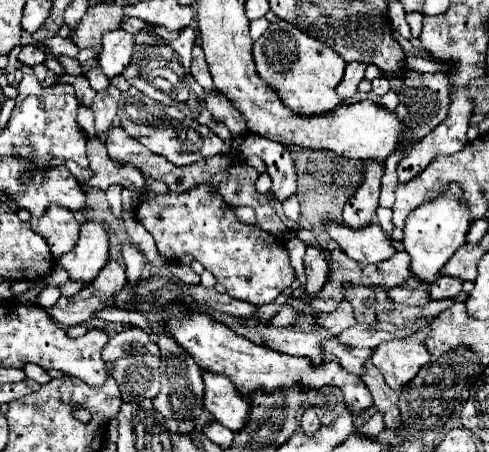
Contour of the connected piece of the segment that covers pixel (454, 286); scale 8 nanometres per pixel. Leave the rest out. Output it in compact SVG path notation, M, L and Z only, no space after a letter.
M439 276L437 284L431 284L429 296L431 300L443 300L443 298L455 298L461 292L461 280Z

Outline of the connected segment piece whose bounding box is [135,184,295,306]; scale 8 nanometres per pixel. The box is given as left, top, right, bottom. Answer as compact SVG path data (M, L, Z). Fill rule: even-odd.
M199 184L189 192L167 192L143 200L135 208L135 216L155 238L161 256L175 262L183 254L191 254L205 270L213 272L227 294L237 300L259 306L269 304L295 280L295 270L285 244L257 226L243 224L235 216L235 208L225 204L217 188L209 184Z

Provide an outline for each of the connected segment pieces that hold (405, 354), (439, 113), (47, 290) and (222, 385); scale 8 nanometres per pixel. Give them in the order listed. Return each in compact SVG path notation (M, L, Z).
M413 334L401 340L379 344L379 368L387 386L401 390L413 380L423 364L429 362L429 352L423 344L421 334Z
M415 70L405 72L405 82L399 92L401 102L395 112L401 120L409 124L413 140L425 138L437 124L441 124L447 118L451 94L453 94L453 82L451 82L451 76L447 76L445 72L437 72L437 74L427 74L427 72L419 74Z
M45 286L41 292L39 292L39 296L37 296L37 304L41 306L41 308L51 308L57 300L59 300L59 288L57 286Z
M203 372L205 382L205 408L215 420L233 432L239 432L247 420L251 406L241 398L233 382L221 374Z

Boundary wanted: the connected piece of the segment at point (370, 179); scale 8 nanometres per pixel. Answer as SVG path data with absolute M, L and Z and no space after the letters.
M365 162L365 180L357 194L345 204L343 208L343 224L351 228L365 228L375 218L375 210L379 206L379 184L383 176L383 164L379 162Z

